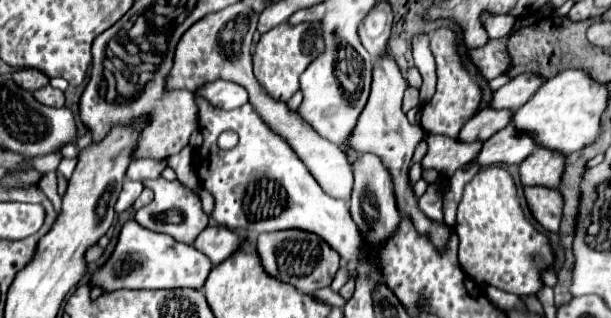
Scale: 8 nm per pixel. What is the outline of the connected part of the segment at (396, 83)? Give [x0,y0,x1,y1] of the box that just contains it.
[350,56,452,252]

